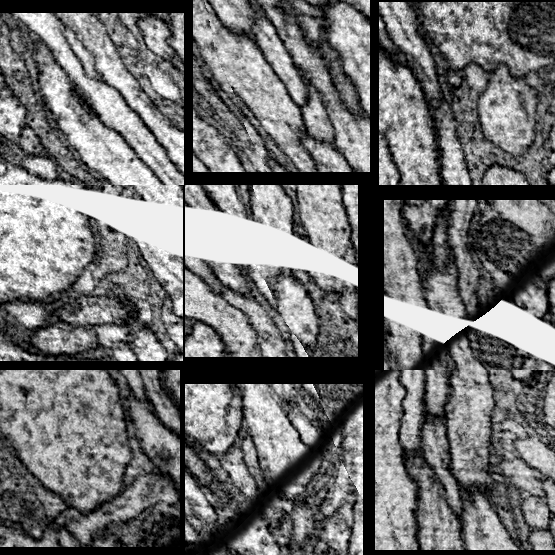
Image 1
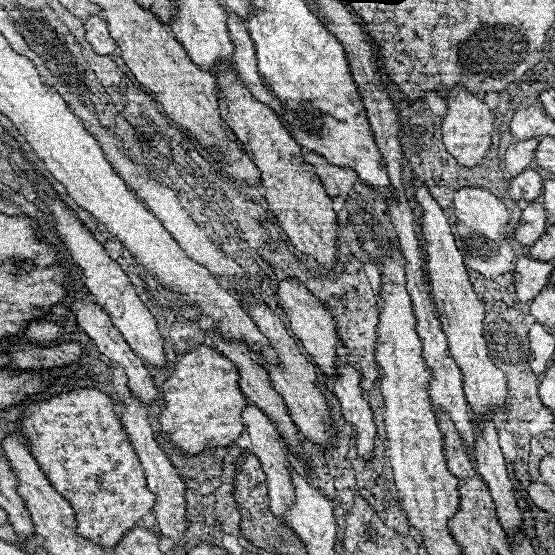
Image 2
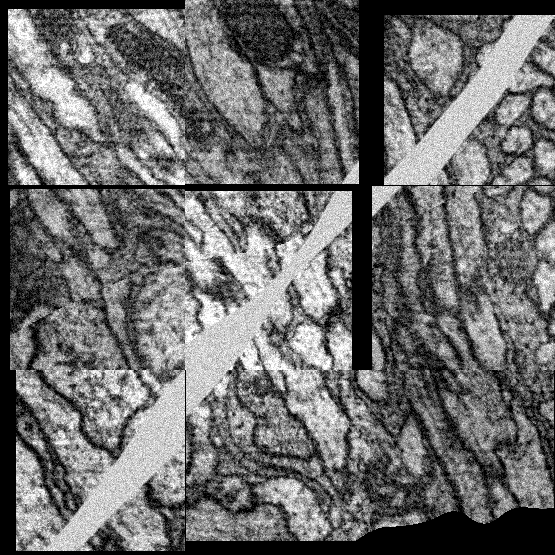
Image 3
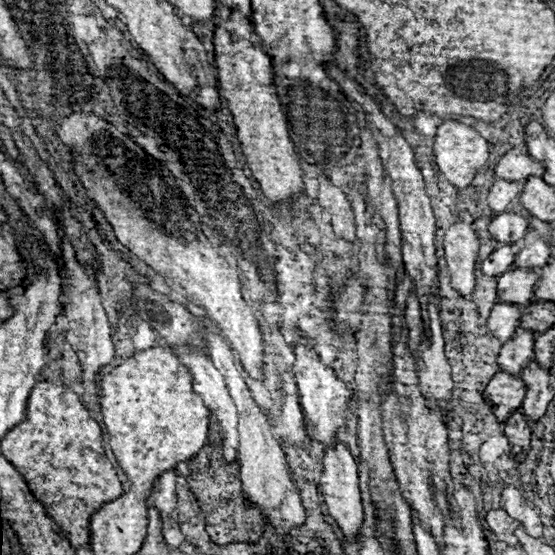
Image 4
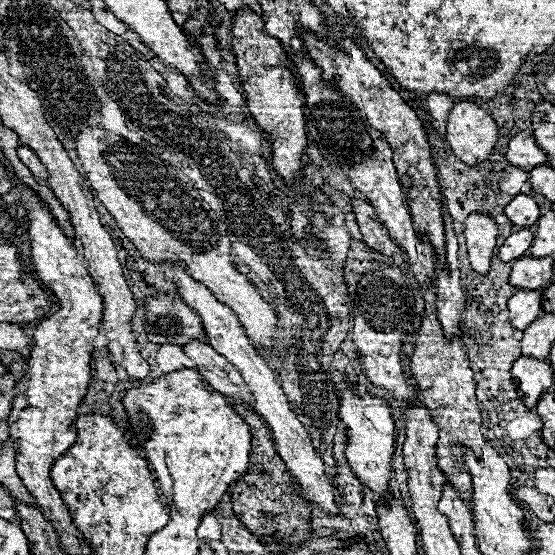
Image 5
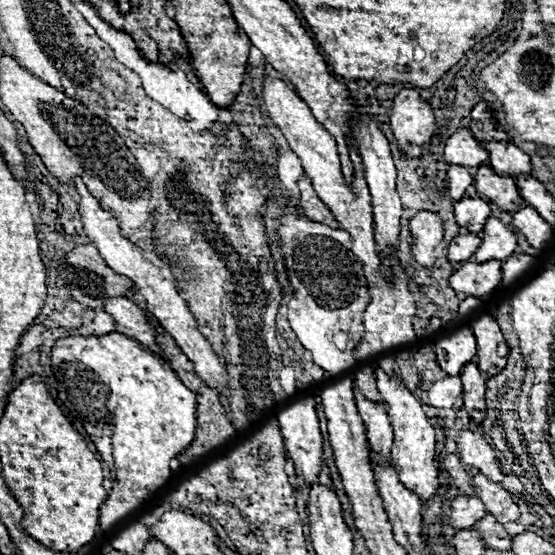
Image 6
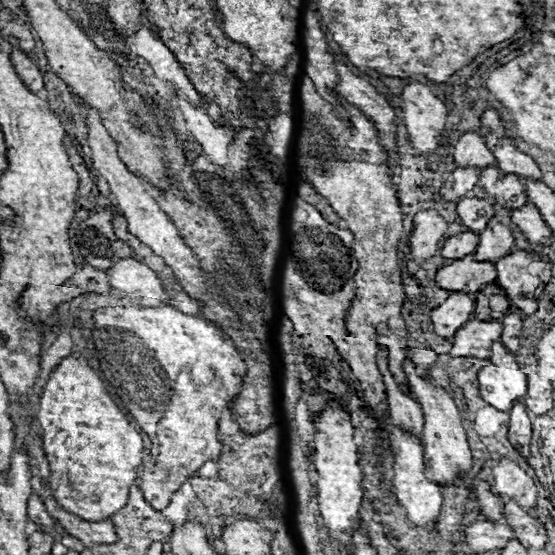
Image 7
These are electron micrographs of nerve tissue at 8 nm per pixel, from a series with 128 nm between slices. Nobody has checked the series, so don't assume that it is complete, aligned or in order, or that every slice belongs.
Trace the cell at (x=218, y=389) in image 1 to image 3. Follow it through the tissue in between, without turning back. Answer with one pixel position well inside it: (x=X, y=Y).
(x=177, y=317)

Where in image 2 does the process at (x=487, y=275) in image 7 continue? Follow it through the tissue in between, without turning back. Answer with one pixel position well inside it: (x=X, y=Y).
(x=553, y=243)

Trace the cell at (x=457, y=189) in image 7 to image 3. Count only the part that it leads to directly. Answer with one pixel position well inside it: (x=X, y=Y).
(x=514, y=106)

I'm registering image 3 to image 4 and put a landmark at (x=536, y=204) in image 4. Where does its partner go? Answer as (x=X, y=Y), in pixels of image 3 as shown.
(x=536, y=121)

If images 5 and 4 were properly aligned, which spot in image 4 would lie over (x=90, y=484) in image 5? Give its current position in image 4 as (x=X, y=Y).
(x=47, y=455)

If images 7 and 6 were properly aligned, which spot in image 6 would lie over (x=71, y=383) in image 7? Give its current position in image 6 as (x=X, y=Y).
(x=26, y=412)

